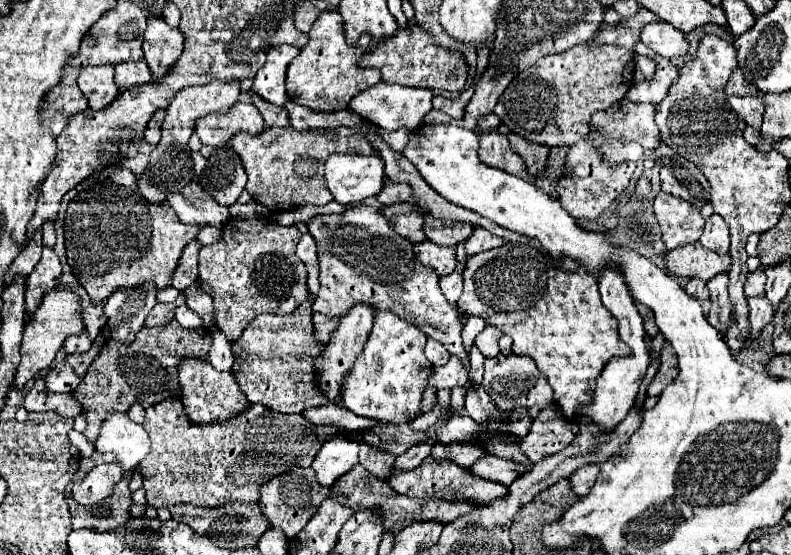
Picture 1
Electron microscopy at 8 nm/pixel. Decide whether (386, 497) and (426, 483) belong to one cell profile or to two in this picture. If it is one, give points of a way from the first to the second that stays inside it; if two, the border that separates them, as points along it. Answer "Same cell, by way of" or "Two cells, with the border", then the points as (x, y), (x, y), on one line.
Two cells, with the border (389, 482), (389, 485), (393, 488), (393, 491), (406, 495), (410, 498), (428, 497), (457, 501), (472, 500), (474, 504), (479, 505)

